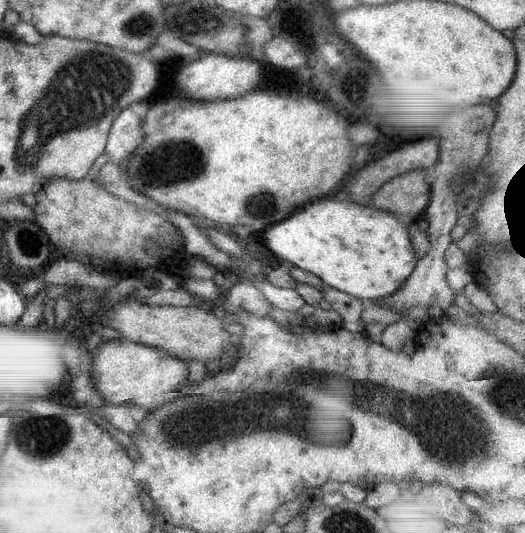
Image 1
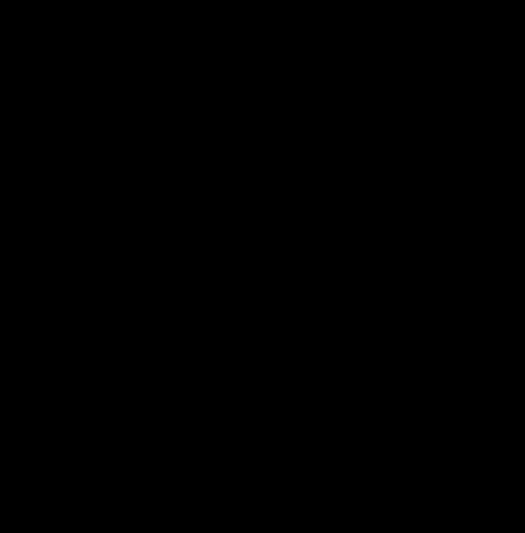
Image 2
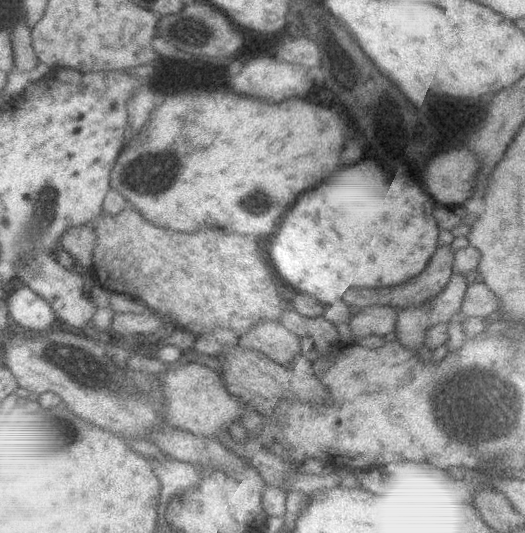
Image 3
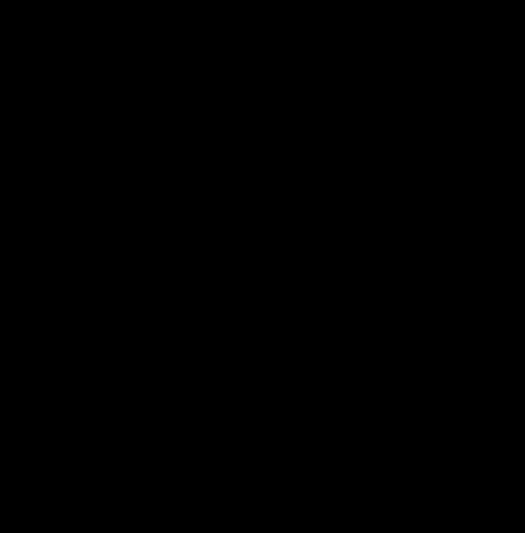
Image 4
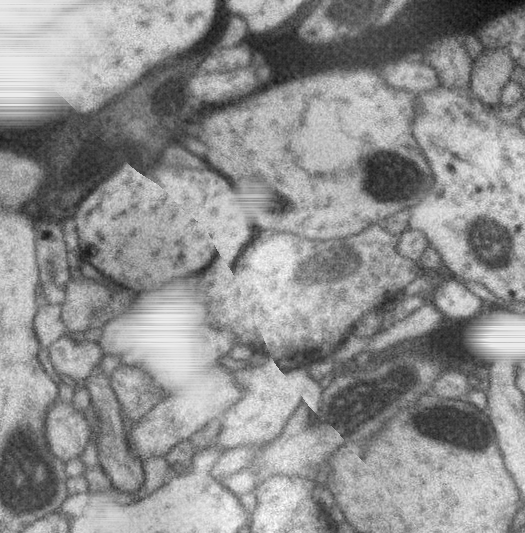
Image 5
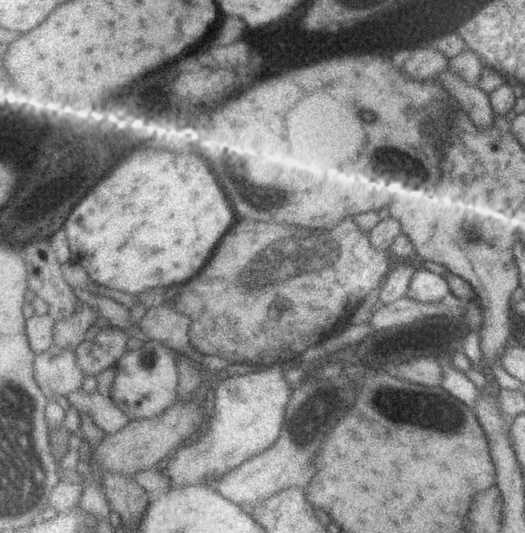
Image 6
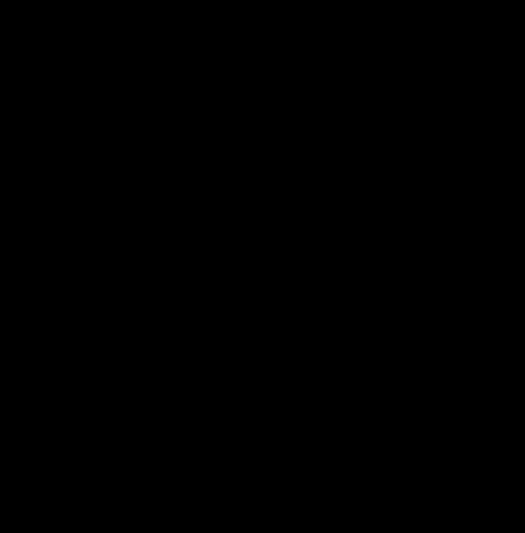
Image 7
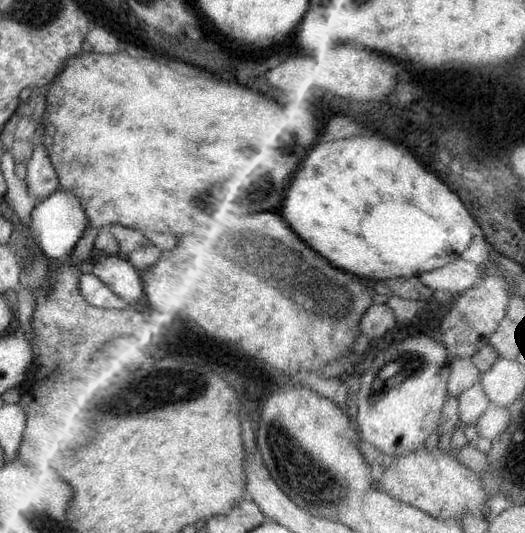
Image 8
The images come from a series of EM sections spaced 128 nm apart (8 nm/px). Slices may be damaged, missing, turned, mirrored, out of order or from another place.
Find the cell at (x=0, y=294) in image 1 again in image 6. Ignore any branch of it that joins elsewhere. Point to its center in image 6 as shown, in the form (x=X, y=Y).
(x=425, y=286)

